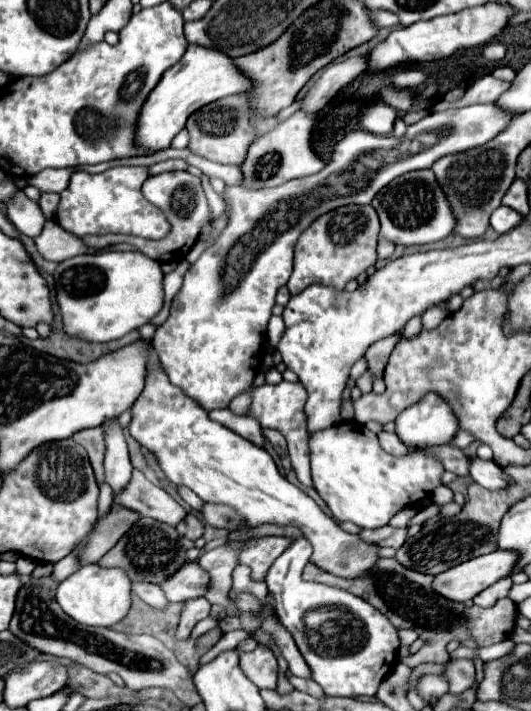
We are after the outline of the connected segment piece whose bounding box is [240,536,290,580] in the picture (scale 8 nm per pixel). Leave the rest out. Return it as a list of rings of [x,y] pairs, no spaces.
[[[264,536],[260,540],[252,540],[242,550],[240,564],[252,568],[254,580],[262,580],[262,576],[268,572],[270,564],[282,554],[286,544],[290,544],[290,538],[280,538],[280,536]]]

